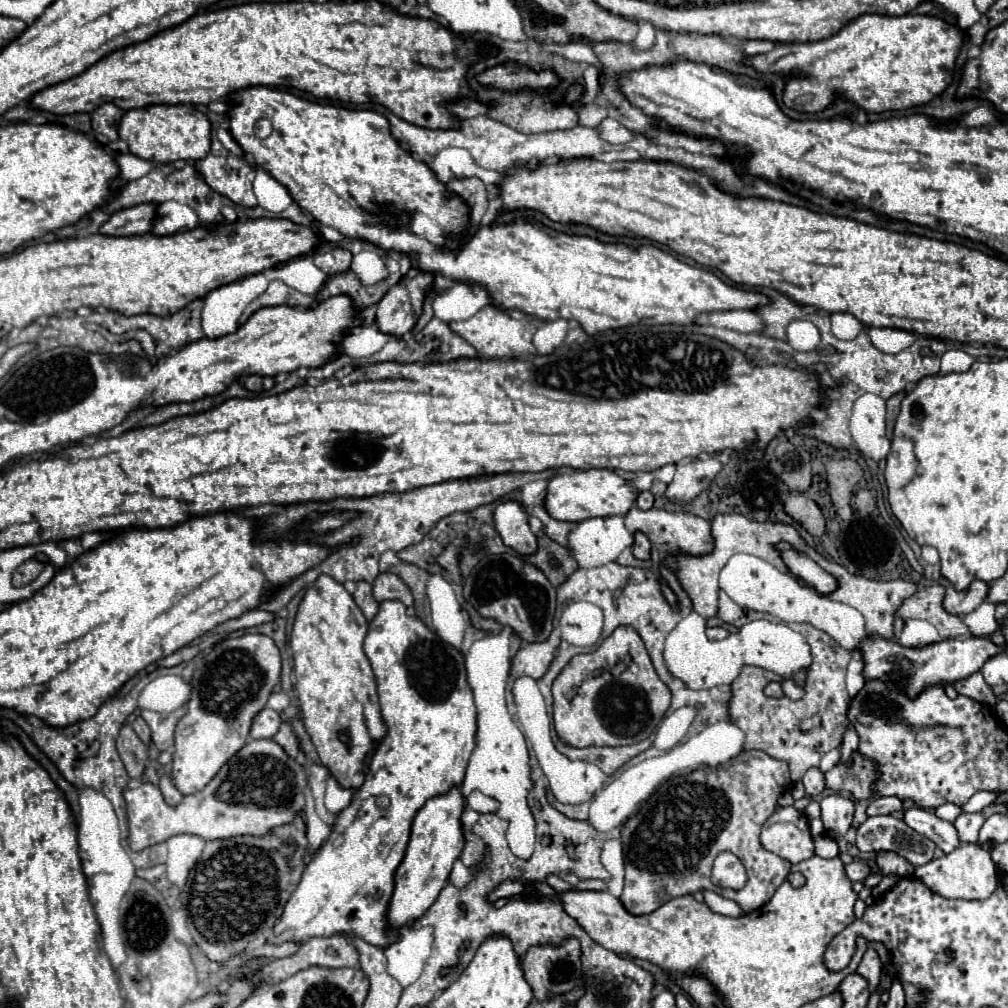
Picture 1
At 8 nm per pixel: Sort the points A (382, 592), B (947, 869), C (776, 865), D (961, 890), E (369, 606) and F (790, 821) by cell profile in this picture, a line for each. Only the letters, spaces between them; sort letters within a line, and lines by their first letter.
A
B D
C
E
F

